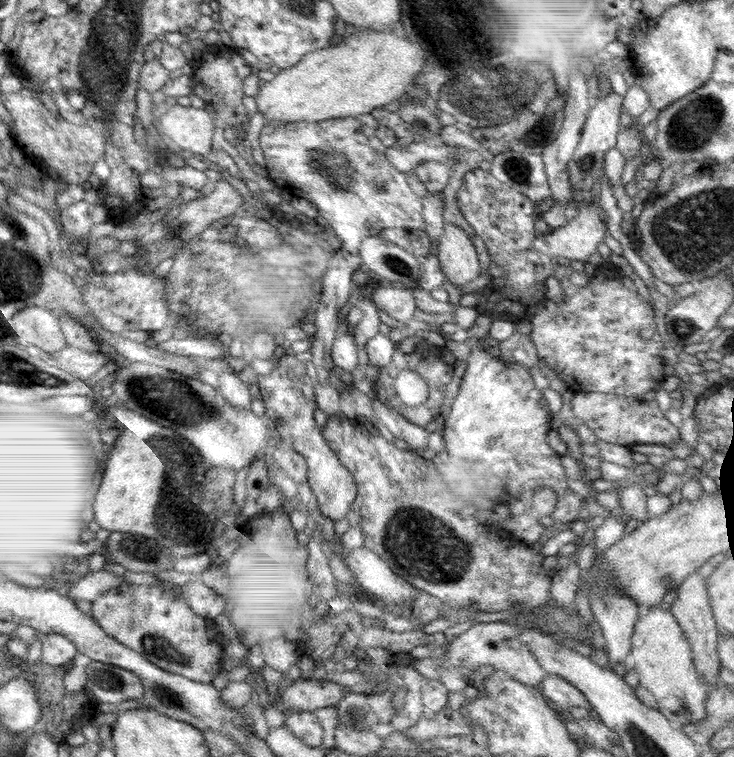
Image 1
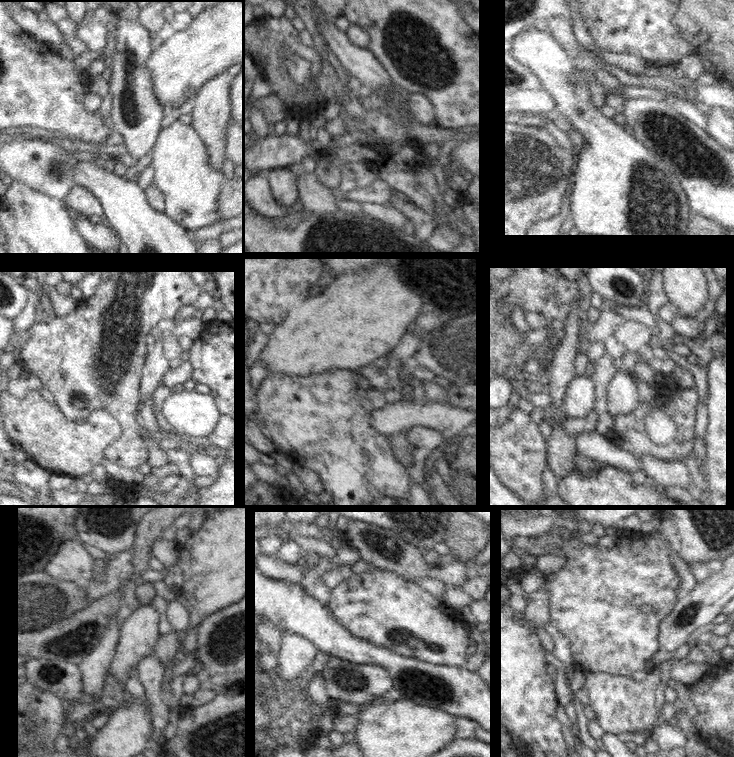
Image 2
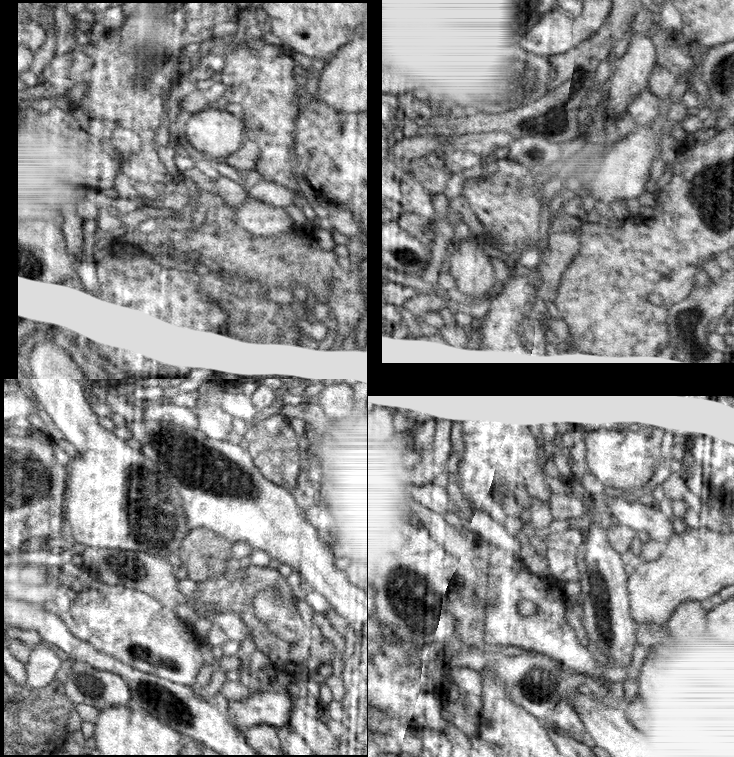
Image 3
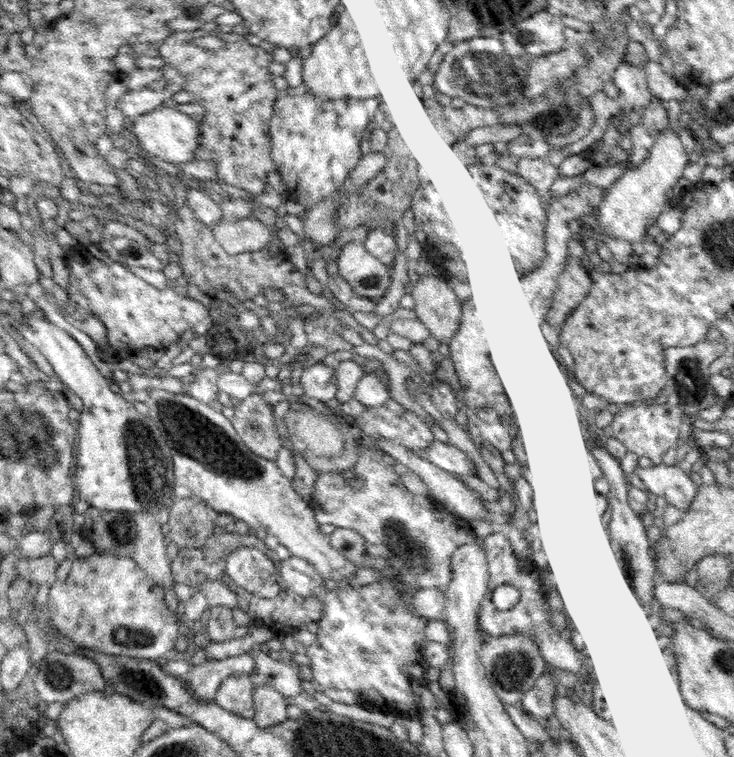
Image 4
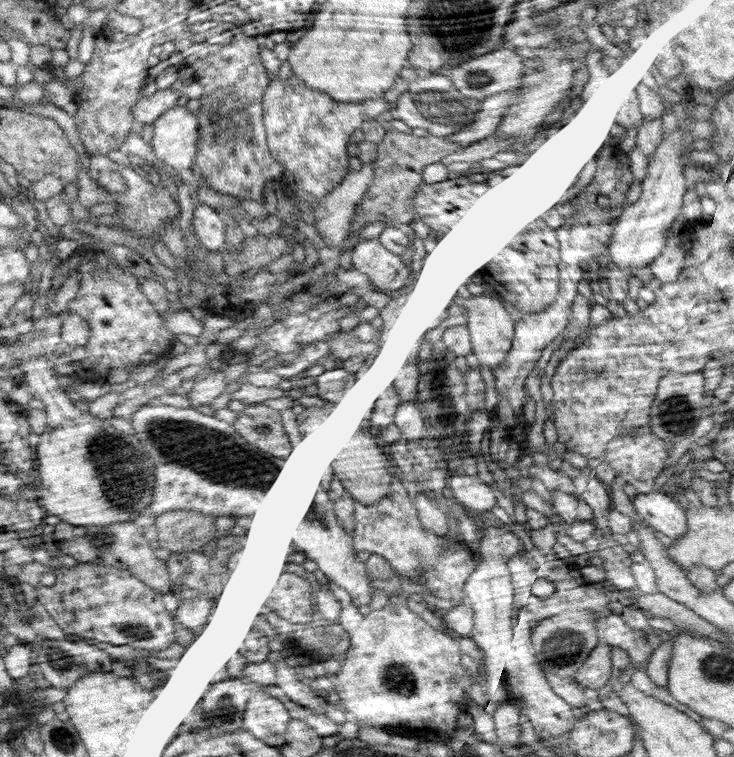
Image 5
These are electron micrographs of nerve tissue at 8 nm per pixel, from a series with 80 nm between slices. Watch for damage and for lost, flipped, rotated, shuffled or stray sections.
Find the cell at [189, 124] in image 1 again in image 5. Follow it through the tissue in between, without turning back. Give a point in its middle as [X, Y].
[175, 136]

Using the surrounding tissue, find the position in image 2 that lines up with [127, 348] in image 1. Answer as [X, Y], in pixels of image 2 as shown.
[630, 73]

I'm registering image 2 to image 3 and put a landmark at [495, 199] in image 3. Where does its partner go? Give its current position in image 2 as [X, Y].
[466, 480]

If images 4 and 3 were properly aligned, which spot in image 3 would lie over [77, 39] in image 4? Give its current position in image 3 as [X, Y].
[140, 43]

